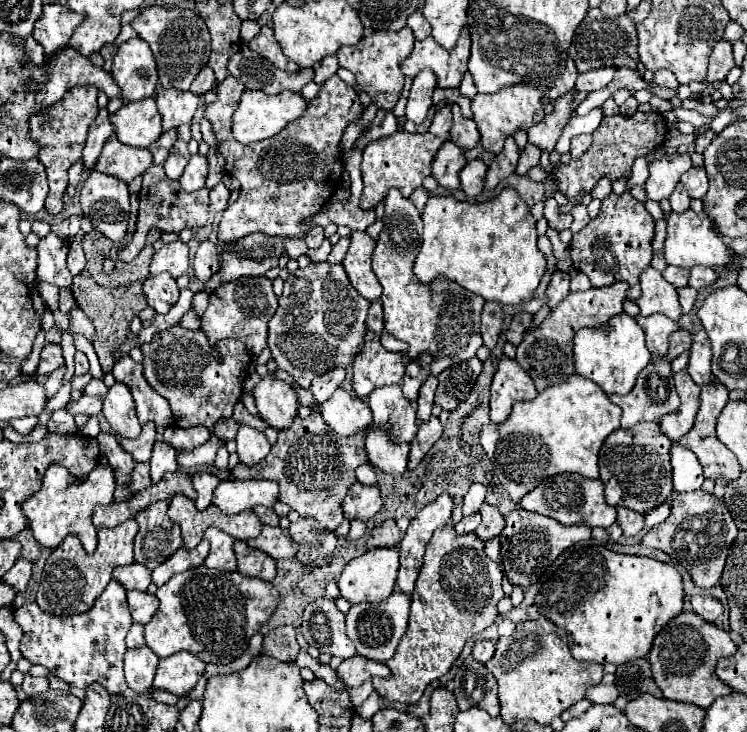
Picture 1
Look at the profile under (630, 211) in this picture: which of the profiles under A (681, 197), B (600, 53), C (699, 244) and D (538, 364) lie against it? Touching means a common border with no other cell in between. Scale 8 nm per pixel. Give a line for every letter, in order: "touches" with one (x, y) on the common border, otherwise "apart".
A: apart
B: apart
C: touches (649, 212)
D: touches (614, 283)

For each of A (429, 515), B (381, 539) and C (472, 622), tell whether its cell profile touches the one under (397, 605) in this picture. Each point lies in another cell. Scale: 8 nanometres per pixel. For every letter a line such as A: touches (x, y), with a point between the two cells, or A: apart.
A: touches (402, 592)
B: apart
C: touches (405, 631)

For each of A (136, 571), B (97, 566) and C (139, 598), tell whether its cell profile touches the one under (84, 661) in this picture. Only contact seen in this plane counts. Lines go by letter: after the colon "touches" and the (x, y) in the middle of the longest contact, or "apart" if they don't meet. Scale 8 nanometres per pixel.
A: touches (119, 583)
B: touches (73, 613)
C: touches (128, 607)

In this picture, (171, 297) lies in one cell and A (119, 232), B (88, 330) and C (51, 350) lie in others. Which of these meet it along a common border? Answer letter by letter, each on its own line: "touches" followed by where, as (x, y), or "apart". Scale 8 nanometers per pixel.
A: apart
B: apart
C: apart

